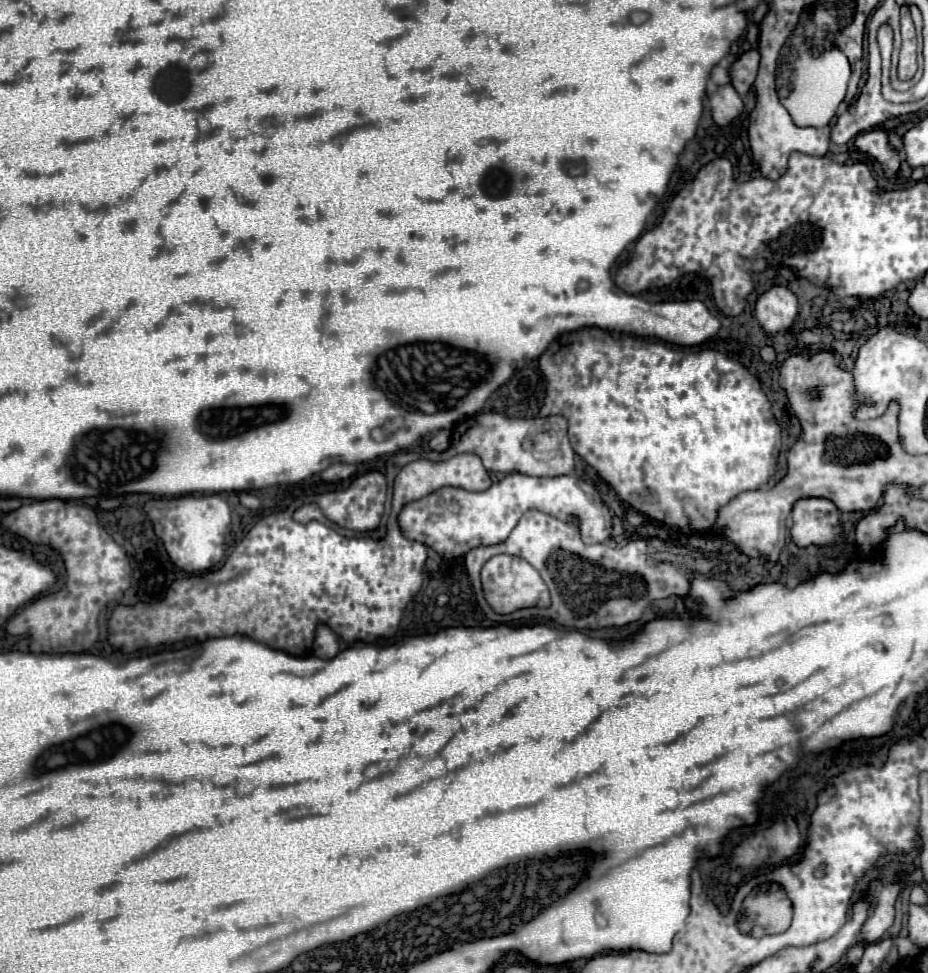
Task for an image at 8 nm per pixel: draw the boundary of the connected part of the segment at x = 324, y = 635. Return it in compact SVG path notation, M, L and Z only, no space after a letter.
M317 623L315 629L315 641L313 641L313 655L321 657L321 659L331 659L339 653L339 641L337 635L325 625L325 623Z

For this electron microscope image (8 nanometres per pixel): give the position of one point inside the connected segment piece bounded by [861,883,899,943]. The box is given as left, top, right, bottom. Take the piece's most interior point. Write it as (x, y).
(880, 920)

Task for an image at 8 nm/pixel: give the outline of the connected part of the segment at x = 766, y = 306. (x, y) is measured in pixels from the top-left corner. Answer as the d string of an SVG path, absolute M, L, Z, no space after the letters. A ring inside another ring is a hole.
M771 287L755 303L755 317L767 335L787 333L797 315L797 297L787 287Z

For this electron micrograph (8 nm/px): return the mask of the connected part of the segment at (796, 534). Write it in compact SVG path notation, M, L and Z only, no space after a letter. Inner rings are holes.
M799 499L793 511L793 527L791 537L799 547L815 545L829 545L839 539L841 523L839 511L829 499Z

